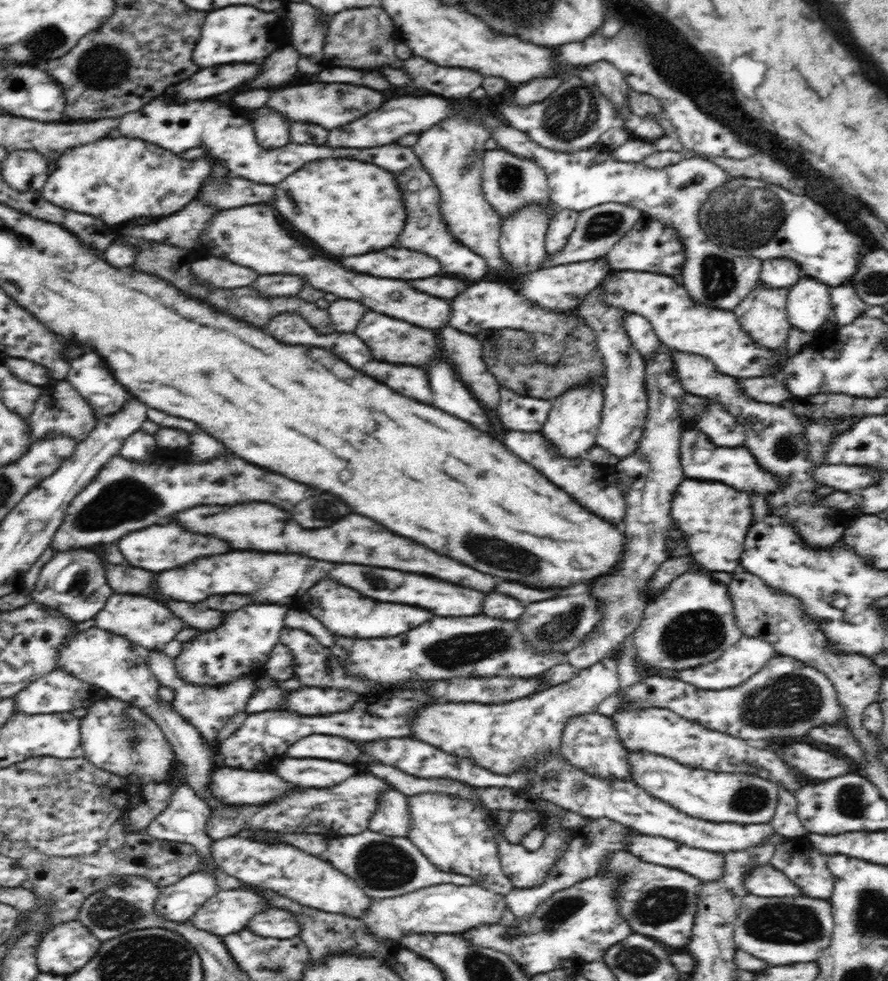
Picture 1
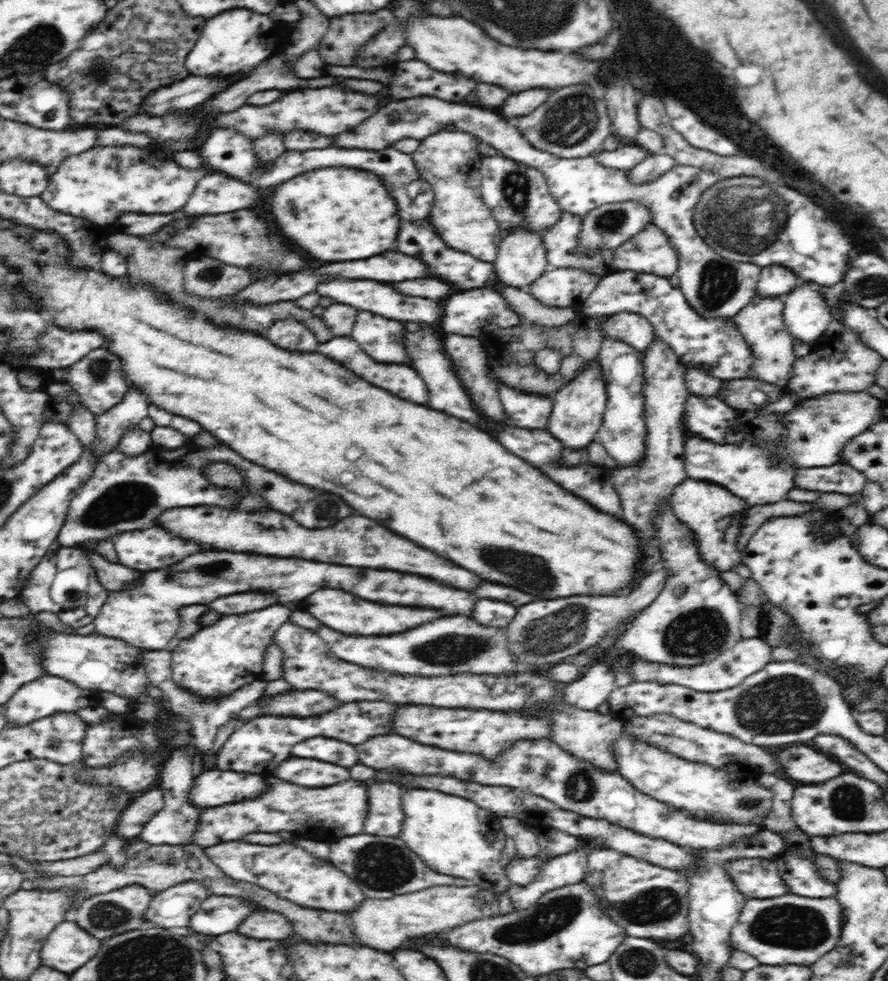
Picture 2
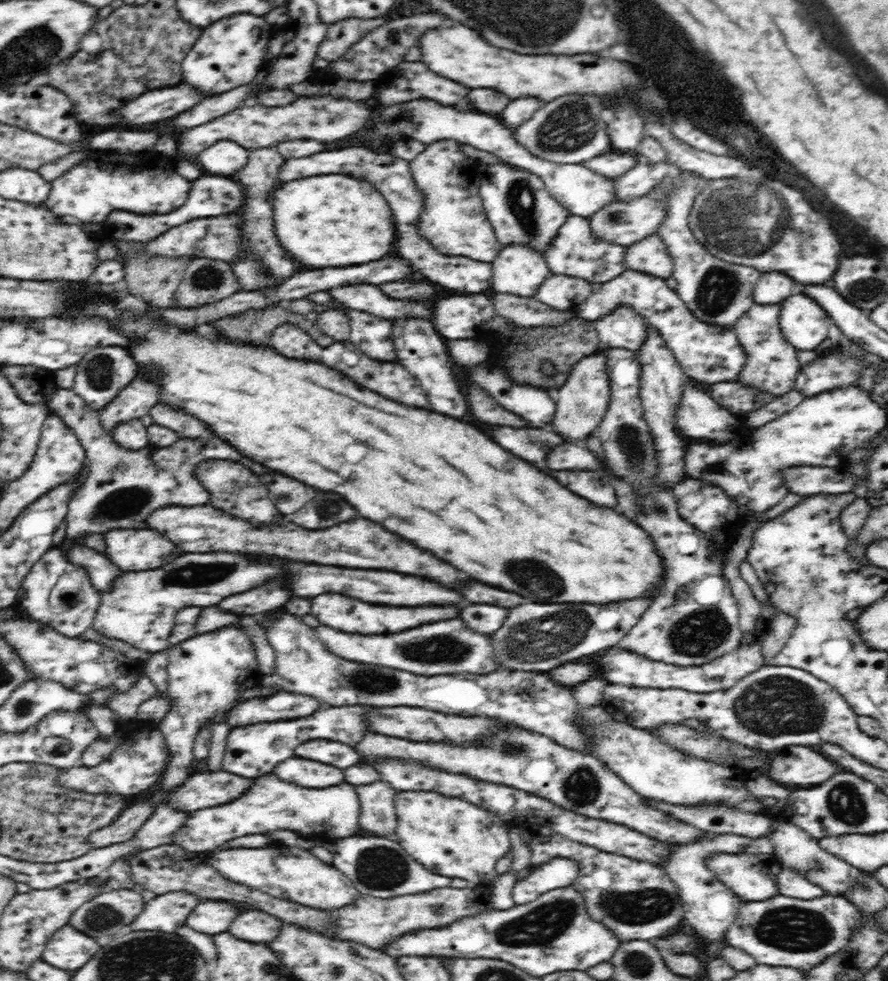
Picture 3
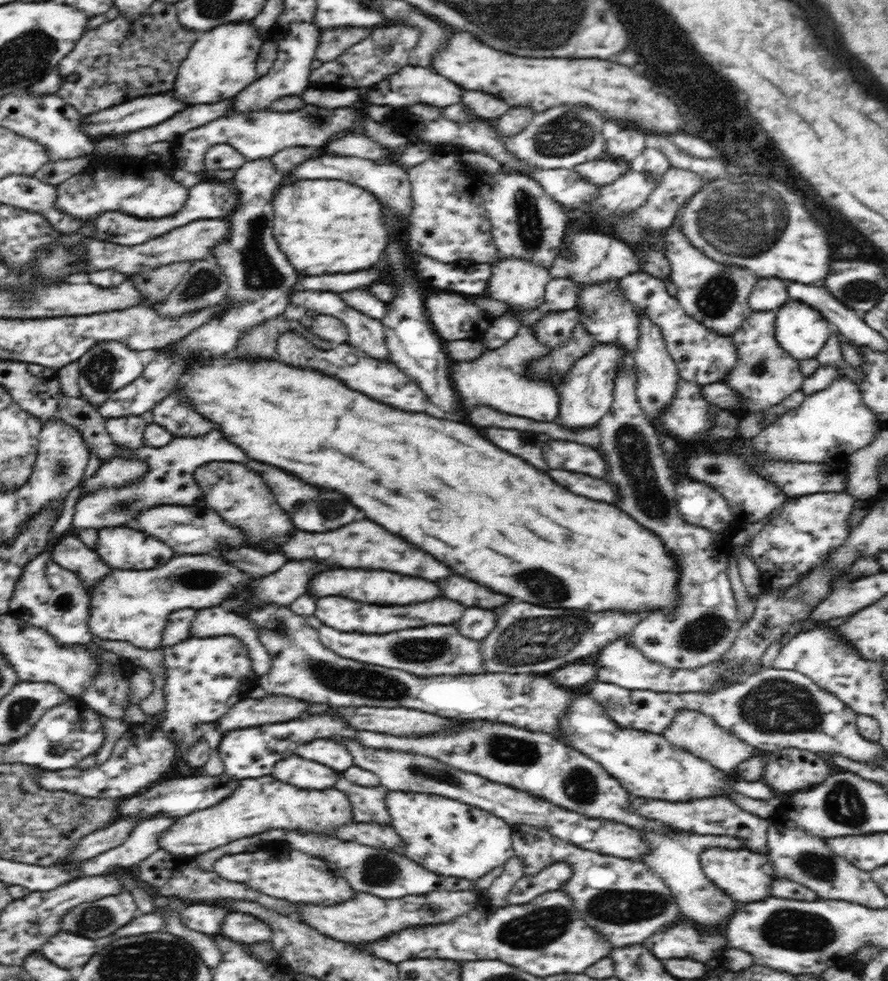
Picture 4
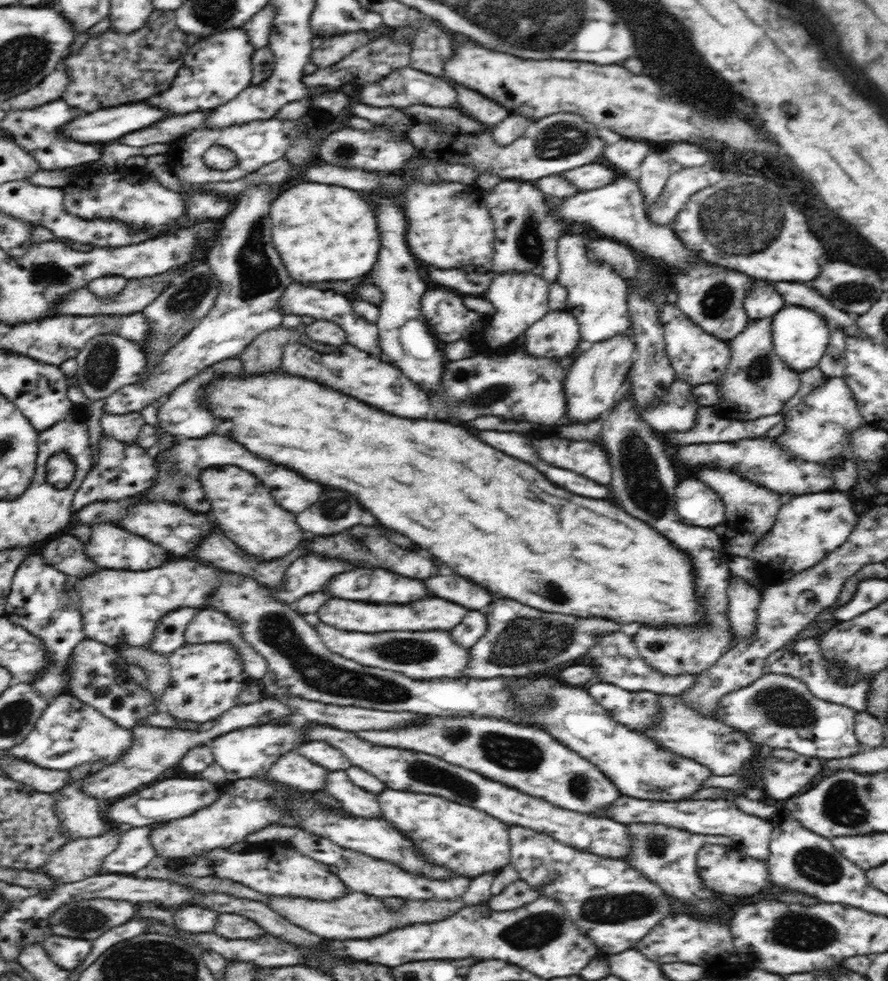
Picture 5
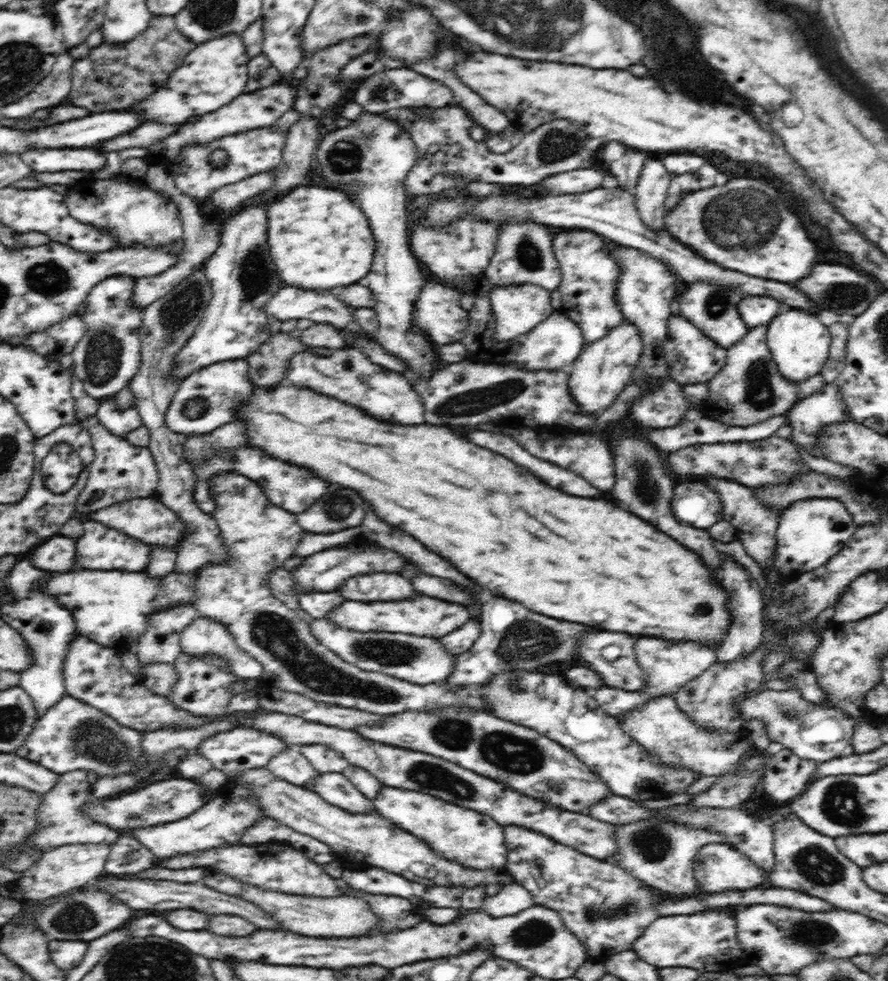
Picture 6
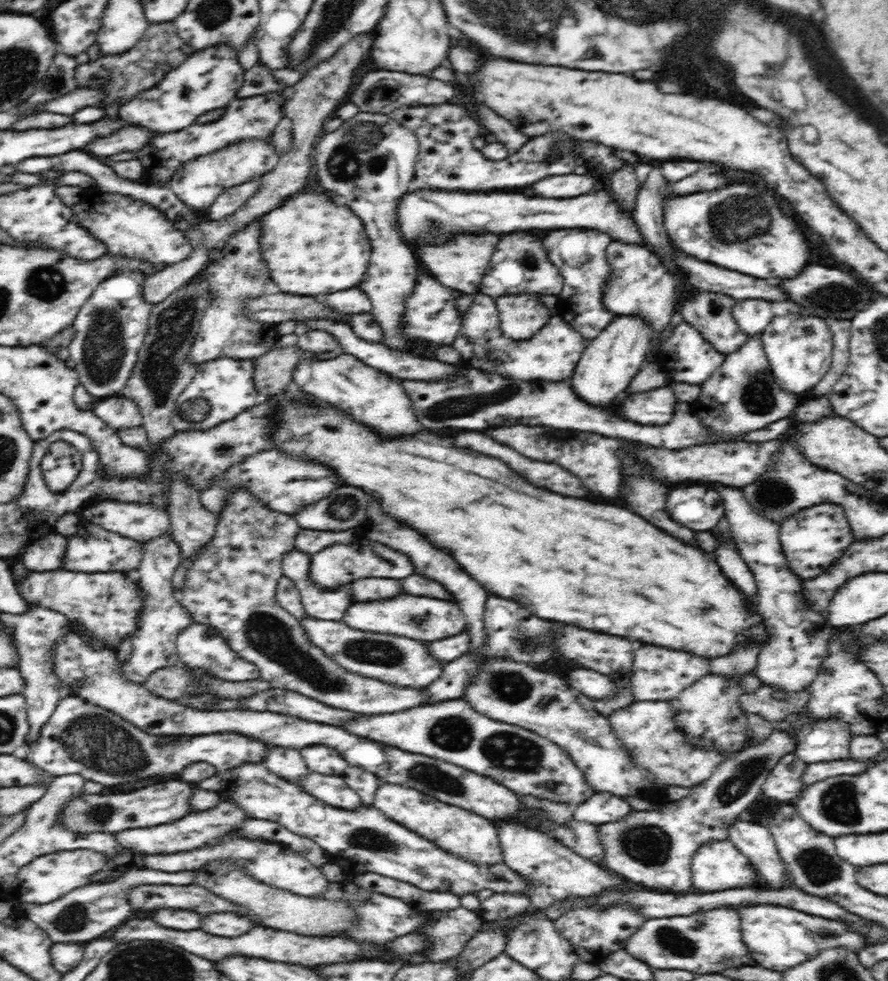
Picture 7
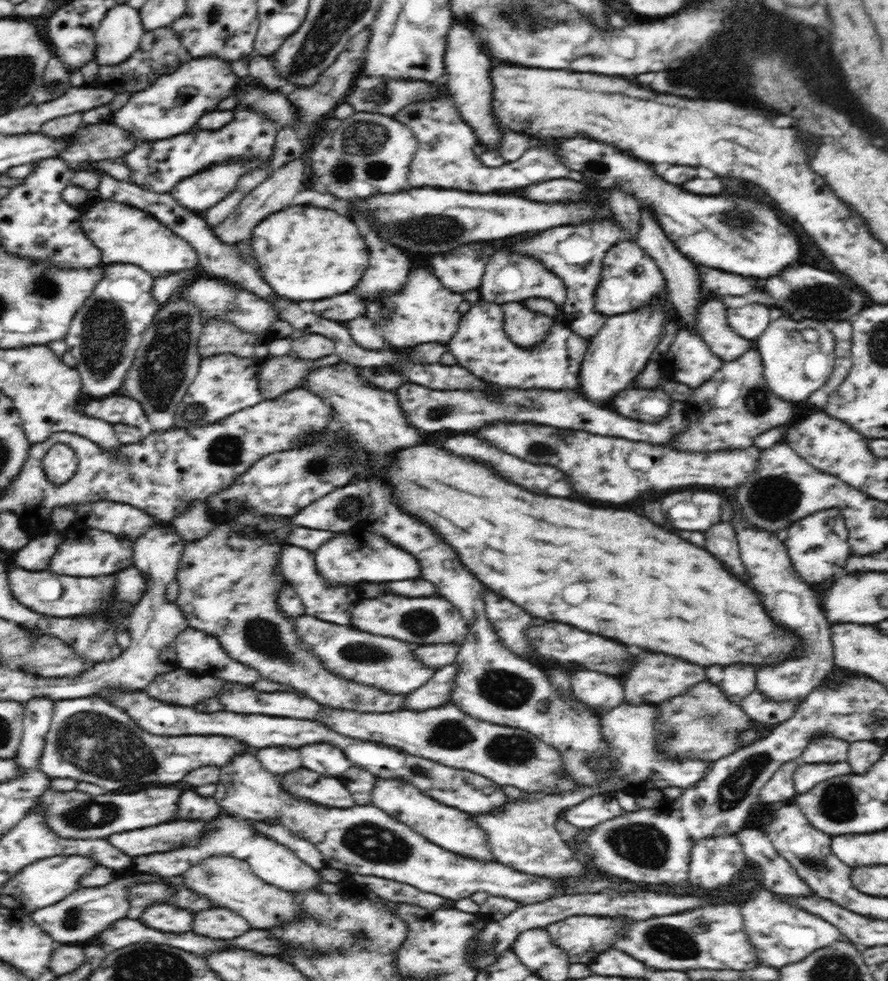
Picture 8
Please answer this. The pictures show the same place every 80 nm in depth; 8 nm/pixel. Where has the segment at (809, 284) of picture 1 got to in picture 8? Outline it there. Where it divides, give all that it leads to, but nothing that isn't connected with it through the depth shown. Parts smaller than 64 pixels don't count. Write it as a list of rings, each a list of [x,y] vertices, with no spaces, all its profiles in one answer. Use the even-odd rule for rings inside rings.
[[[782,315],[776,320],[770,321],[766,330],[754,340],[754,345],[760,353],[763,362],[763,377],[766,379],[767,387],[782,400],[798,403],[807,400],[818,388],[826,384],[835,363],[834,335],[822,320],[813,318],[793,319]]]

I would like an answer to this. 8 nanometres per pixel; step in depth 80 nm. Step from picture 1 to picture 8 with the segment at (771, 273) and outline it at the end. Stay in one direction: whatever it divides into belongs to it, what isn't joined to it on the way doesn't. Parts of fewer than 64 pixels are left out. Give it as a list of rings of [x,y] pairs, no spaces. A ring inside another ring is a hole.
[[[751,303],[727,310],[728,326],[742,338],[754,342],[769,325],[770,309],[762,303]]]

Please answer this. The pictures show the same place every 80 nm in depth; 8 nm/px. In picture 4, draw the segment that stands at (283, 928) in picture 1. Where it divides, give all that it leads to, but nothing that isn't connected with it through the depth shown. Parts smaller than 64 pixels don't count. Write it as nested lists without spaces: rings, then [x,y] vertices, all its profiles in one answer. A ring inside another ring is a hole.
[[[236,912],[226,916],[226,922],[222,924],[222,934],[234,942],[244,942],[244,944],[266,942],[272,938],[272,930],[262,920]]]

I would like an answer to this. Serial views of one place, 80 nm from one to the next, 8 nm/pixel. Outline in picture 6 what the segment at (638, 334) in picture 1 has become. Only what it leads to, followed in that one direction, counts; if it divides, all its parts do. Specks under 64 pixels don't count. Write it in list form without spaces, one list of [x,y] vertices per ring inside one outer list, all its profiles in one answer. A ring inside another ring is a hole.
[[[564,230],[554,235],[552,244],[555,259],[561,270],[559,291],[562,304],[558,312],[573,320],[582,331],[586,343],[600,340],[615,326],[618,326],[625,316],[615,303],[615,282],[619,277],[619,268],[606,252],[606,239],[598,233],[580,230]]]

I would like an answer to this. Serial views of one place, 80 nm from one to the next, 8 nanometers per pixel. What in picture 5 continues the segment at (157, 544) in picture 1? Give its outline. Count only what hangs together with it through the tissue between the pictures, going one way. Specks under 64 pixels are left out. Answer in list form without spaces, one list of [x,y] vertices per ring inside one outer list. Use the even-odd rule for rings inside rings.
[[[94,524],[90,538],[84,544],[84,550],[86,550],[86,555],[90,556],[90,561],[98,568],[118,571],[140,571],[158,568],[168,558],[168,552],[164,552],[160,546],[148,542],[146,538],[142,538],[137,534],[130,534],[127,530],[116,528],[112,524]]]

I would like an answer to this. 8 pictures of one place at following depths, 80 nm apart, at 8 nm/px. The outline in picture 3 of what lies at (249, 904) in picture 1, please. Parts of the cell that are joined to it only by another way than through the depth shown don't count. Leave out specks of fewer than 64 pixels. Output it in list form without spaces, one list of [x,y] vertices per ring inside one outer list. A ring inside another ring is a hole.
[[[204,900],[190,912],[190,916],[186,918],[186,926],[212,937],[222,934],[228,930],[230,922],[238,916],[240,910],[236,906],[242,908],[237,902],[232,904],[230,901]]]

